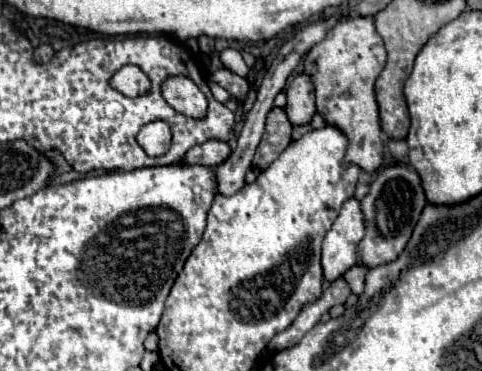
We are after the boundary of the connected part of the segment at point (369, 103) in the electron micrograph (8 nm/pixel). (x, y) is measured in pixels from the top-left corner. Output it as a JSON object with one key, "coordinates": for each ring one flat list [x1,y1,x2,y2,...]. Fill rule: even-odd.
{"coordinates":[[374,18,342,20,326,34,320,44,304,56,304,74,312,78,316,92,316,110,324,116,328,126,340,128,348,138,348,148,342,164,356,164,362,172,372,174,382,166,382,130,378,116,378,102,374,84,386,66,386,50,380,34,376,32]]}

